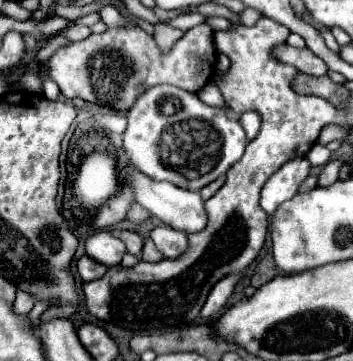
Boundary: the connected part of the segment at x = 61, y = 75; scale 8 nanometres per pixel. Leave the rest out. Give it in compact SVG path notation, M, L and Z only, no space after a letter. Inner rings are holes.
M128 23L124 27L108 27L104 33L92 33L84 41L56 49L56 53L46 61L46 77L56 81L62 95L68 99L80 97L88 103L126 113L130 105L154 85L176 85L184 91L198 93L206 83L210 83L216 71L214 65L214 29L206 23L188 29L168 53L160 53L152 35L138 25Z

